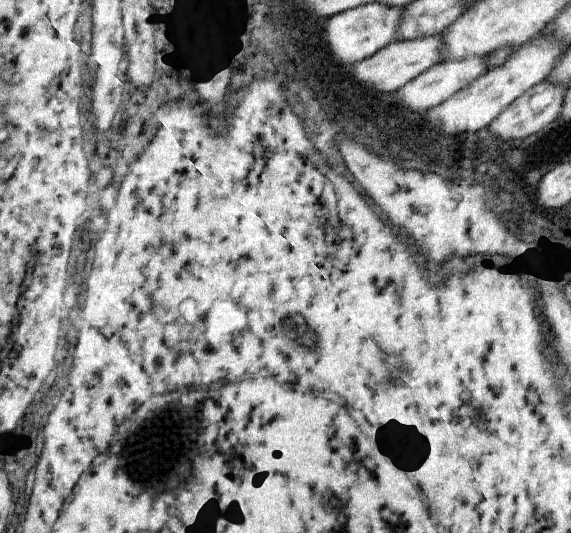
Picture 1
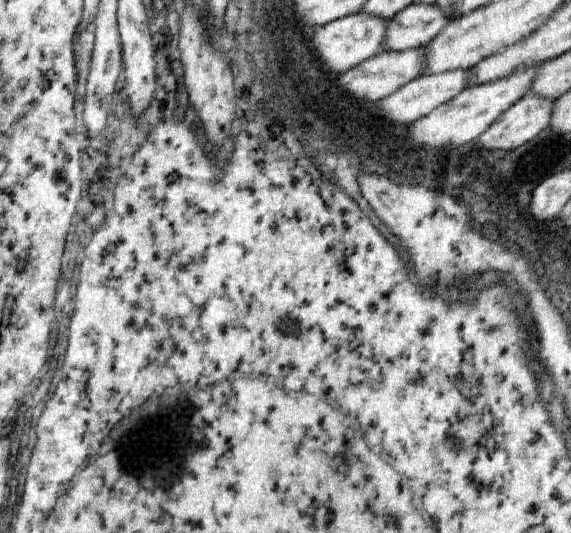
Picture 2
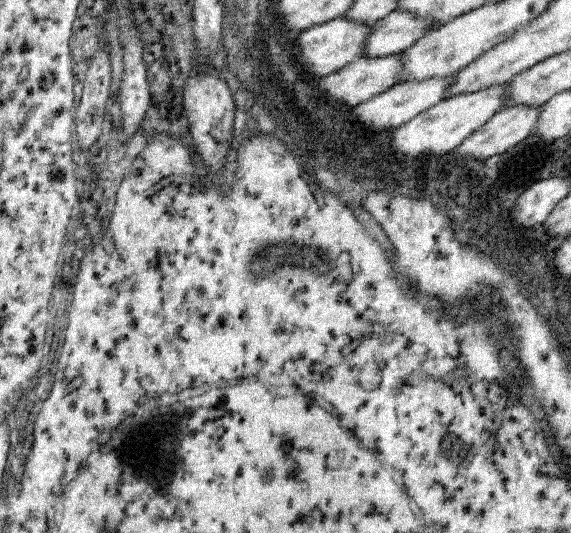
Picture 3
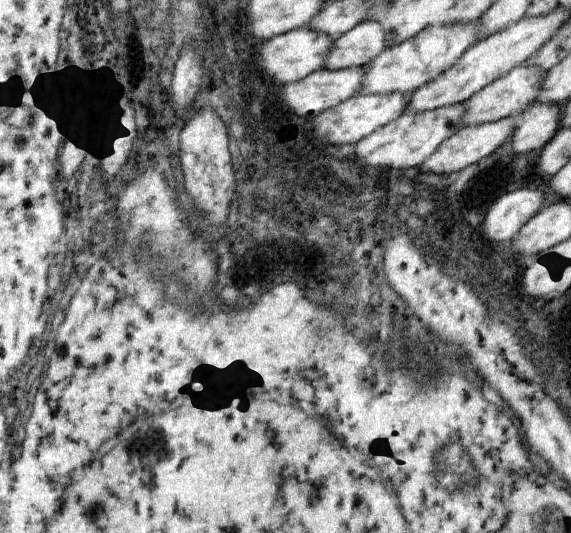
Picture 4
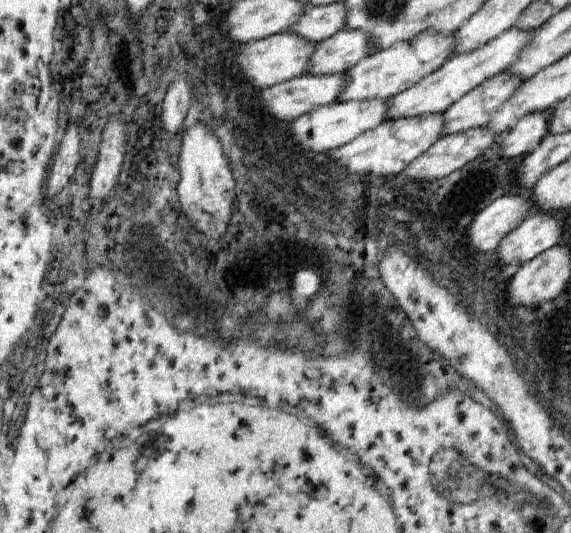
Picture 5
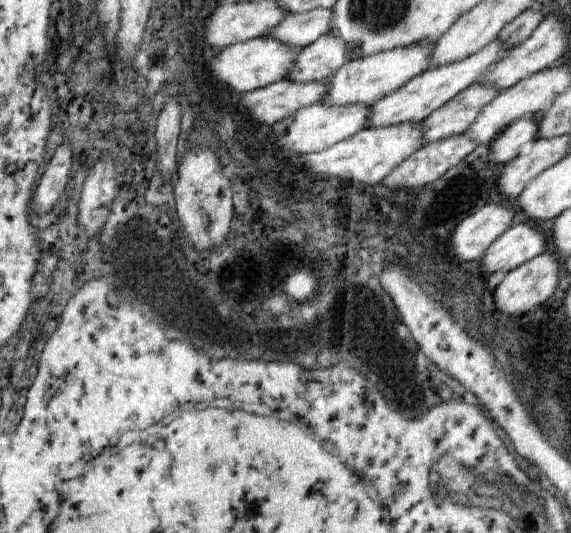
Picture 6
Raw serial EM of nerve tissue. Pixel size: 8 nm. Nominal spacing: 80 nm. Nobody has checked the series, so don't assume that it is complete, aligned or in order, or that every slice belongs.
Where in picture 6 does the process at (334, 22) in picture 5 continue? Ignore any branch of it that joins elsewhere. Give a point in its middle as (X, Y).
(297, 30)

